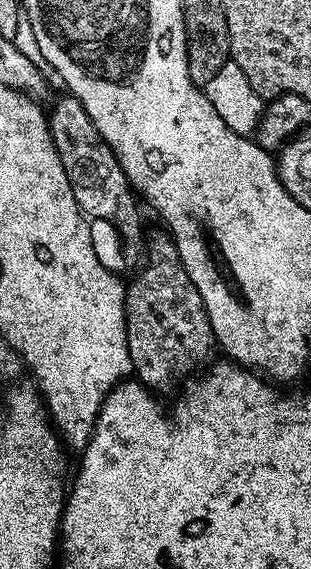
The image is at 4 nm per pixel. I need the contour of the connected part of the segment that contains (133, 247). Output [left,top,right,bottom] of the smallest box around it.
[47,94,146,265]

